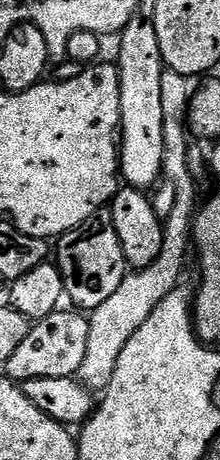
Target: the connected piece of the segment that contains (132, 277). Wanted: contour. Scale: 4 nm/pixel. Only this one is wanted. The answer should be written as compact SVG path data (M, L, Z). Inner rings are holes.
M166 69L166 71L163 73L162 76L162 108L163 108L163 121L164 121L164 137L163 137L163 167L162 167L162 174L164 175L164 178L171 183L173 186L175 186L175 204L174 208L171 209L171 214L167 220L165 220L163 229L164 229L164 239L163 239L163 248L160 250L160 255L155 259L155 261L149 265L147 268L140 268L138 271L130 272L129 274L126 274L126 277L121 285L117 289L115 289L115 293L111 295L108 299L103 301L102 305L99 305L96 307L96 309L93 312L90 312L89 315L89 331L88 331L88 341L87 341L87 354L83 359L83 364L80 365L80 369L77 374L78 382L84 384L86 388L89 390L95 392L95 393L101 393L104 392L107 385L111 383L112 374L115 373L115 365L118 364L119 357L121 356L121 353L123 353L123 349L125 348L125 345L127 345L128 341L135 335L136 330L139 329L141 325L143 325L144 321L147 321L147 317L151 315L151 313L154 312L155 306L159 305L161 301L167 296L169 296L174 289L176 289L177 286L180 286L180 283L182 282L181 275L183 273L183 269L185 267L185 261L187 259L187 253L191 251L192 246L192 236L193 236L193 220L196 218L196 212L199 205L199 199L197 203L197 180L194 178L192 173L190 172L189 167L189 152L191 150L191 144L188 143L187 137L189 138L188 132L187 132L187 118L188 118L188 109L189 109L189 101L191 98L191 86L189 87L190 80L181 74L177 74L174 71L170 71Z

